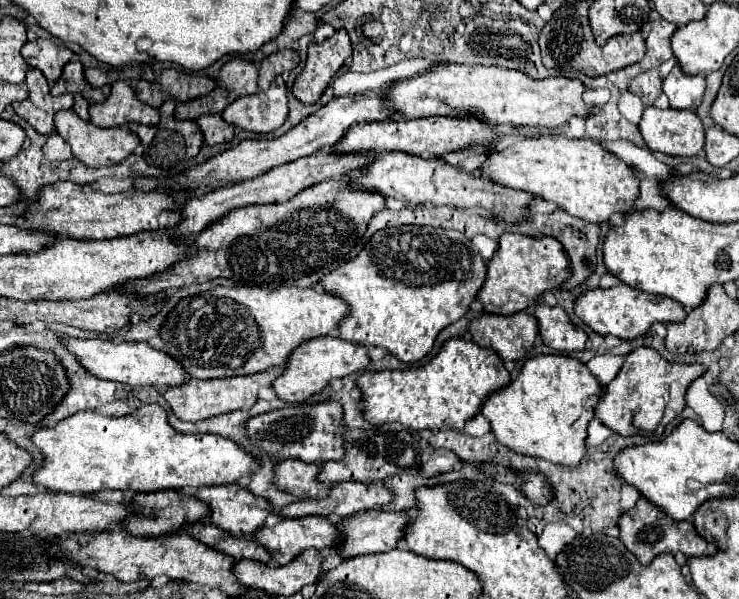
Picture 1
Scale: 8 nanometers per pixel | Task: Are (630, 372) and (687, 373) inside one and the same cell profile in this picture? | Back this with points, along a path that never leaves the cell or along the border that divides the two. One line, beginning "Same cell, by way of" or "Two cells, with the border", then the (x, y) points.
Same cell, by way of (645, 382)

